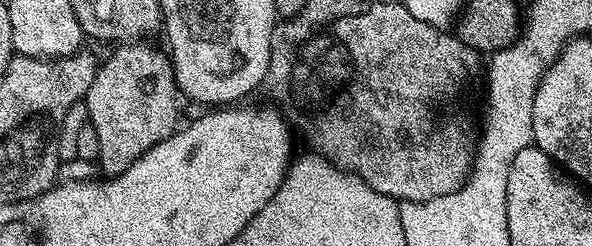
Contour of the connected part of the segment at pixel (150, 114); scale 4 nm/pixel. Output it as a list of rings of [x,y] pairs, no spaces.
[[[126,42],[111,54],[107,60],[103,59],[98,65],[98,73],[96,78],[92,78],[92,86],[88,86],[88,94],[84,101],[88,114],[90,115],[89,123],[96,126],[96,138],[100,142],[100,154],[97,163],[100,165],[101,171],[106,174],[117,174],[128,170],[128,166],[132,166],[132,162],[136,162],[136,158],[140,158],[148,150],[152,150],[152,146],[156,146],[160,142],[164,142],[164,138],[168,138],[179,127],[178,121],[178,100],[180,101],[180,93],[178,83],[174,80],[174,65],[170,63],[169,55],[165,51],[162,52],[158,48],[153,48],[150,42]]]

